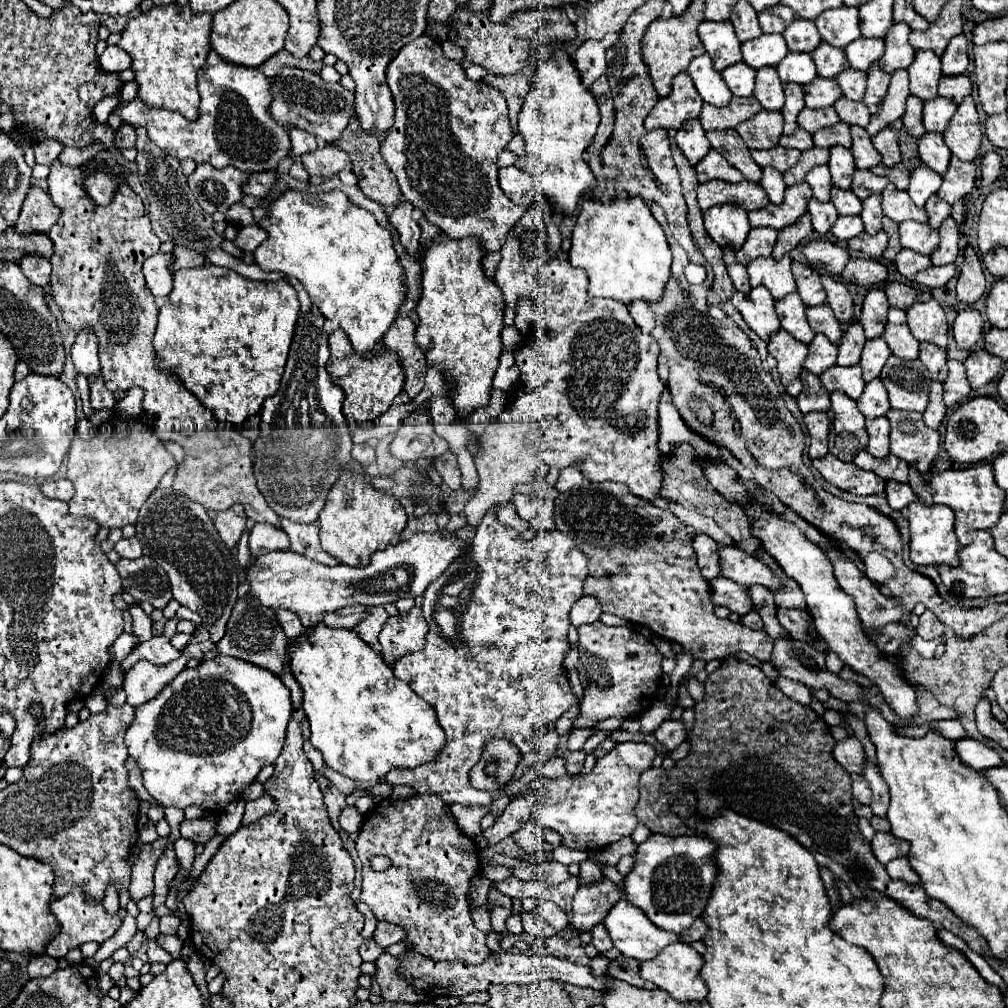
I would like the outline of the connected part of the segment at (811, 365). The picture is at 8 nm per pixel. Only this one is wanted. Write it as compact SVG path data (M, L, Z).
M816 334L814 340L808 344L810 354L804 362L804 368L812 374L822 374L824 370L828 370L830 366L836 364L836 356L838 356L838 346L828 342L828 338L824 334Z

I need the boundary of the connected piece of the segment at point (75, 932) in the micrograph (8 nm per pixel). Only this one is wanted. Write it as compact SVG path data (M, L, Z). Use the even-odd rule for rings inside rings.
M80 888L72 890L68 896L64 896L60 900L54 900L52 906L50 906L50 912L52 912L52 916L58 922L58 934L46 946L46 954L52 956L52 958L64 958L68 950L78 948L84 942L98 942L100 944L100 942L108 940L118 930L118 926L120 926L118 914L116 916L106 914L106 910L104 910L102 904L88 906L84 902L84 894L82 894Z

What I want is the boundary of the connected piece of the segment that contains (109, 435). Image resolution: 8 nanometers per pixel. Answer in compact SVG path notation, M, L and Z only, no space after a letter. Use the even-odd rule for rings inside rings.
M112 416L110 430L100 430L92 440L74 440L68 454L68 480L74 484L76 494L68 502L72 516L76 518L92 518L100 528L124 528L126 524L134 524L138 518L138 510L148 500L148 496L156 490L162 476L176 466L172 454L168 454L162 442L154 436L152 428L140 420L118 420Z

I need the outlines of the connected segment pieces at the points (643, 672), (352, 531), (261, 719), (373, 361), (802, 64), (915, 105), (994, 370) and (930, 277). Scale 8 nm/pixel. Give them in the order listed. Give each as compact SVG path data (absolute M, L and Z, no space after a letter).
M600 620L578 628L580 660L576 670L584 686L584 698L580 702L580 714L574 720L574 728L592 728L604 718L632 718L634 714L648 710L652 700L658 700L662 660L658 648L646 640L640 632L628 626L606 626Z
M342 472L328 494L318 524L322 548L330 556L348 566L368 566L372 552L400 542L400 532L406 526L406 512L396 498L376 492L362 474Z
M218 654L212 660L200 662L196 668L184 668L170 684L166 684L160 696L148 704L140 704L126 730L124 744L128 756L134 758L142 770L144 788L162 806L200 806L208 812L222 812L230 802L242 798L242 792L256 780L264 766L278 758L290 718L290 690L276 674L266 668L256 668L256 664Z
M336 330L334 334L330 334L328 342L330 342L330 360L326 364L326 370L332 382L340 386L346 394L344 406L342 406L344 416L348 420L354 420L358 426L372 424L376 416L382 416L390 408L394 396L404 386L404 374L402 374L396 354L386 350L386 352L376 352L368 356L358 356L356 352L350 350L350 340L344 334L344 330Z
M788 52L788 56L776 66L776 70L778 70L778 76L784 84L796 82L796 84L804 86L818 76L812 56L810 54L798 54L798 52Z
M910 96L910 98L908 98L908 108L906 108L904 116L902 116L902 122L904 122L906 132L908 132L912 138L916 138L916 140L926 134L924 124L922 124L922 104L924 104L924 102L922 102L920 98Z
M972 350L964 364L966 364L966 374L970 380L970 386L982 388L984 384L992 382L1000 374L1004 362L992 354L988 354L986 350Z
M946 264L946 266L932 266L924 272L916 274L916 282L928 288L942 288L944 284L948 284L948 280L952 280L956 274L956 266L954 264Z

